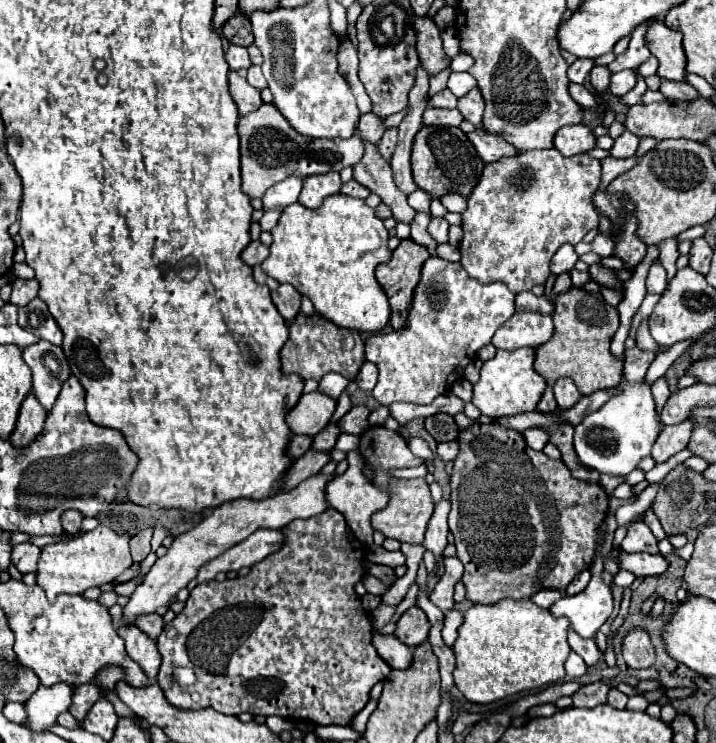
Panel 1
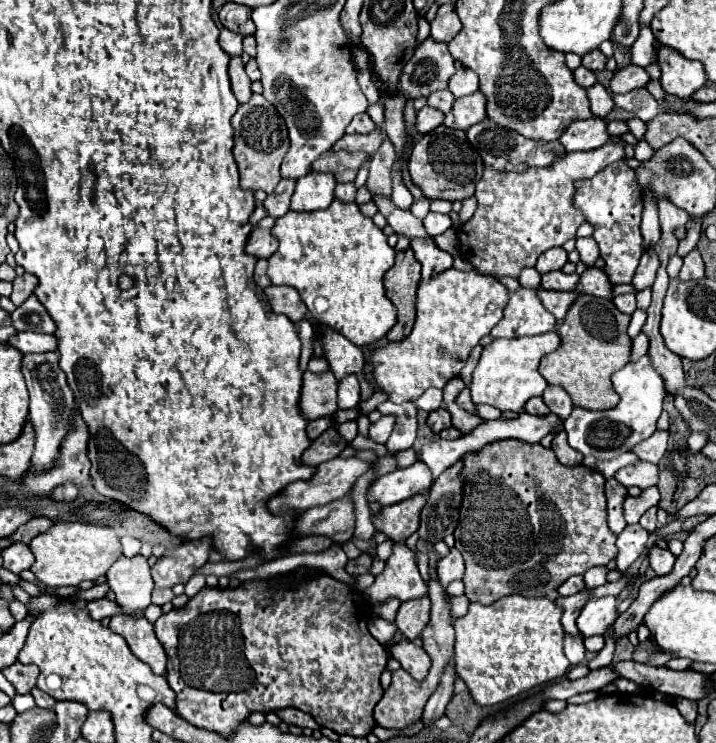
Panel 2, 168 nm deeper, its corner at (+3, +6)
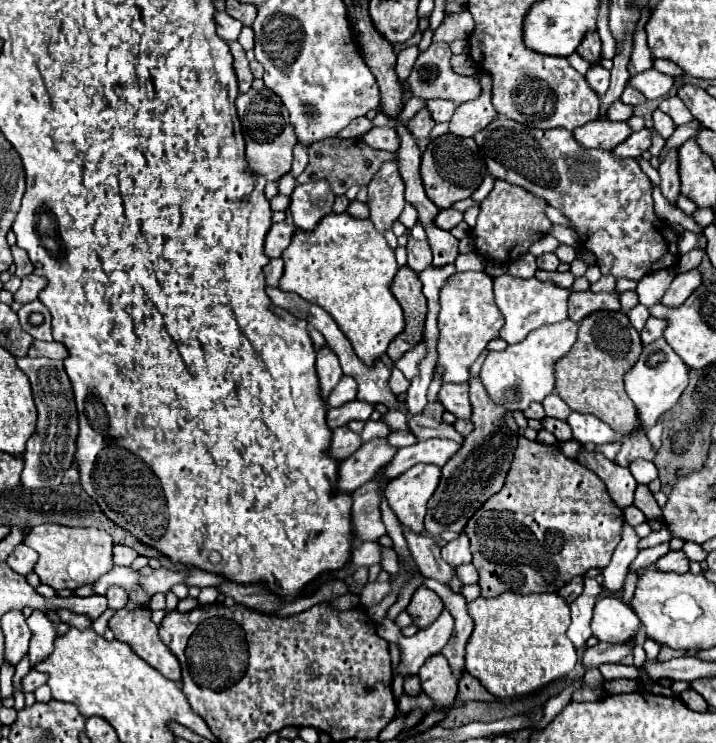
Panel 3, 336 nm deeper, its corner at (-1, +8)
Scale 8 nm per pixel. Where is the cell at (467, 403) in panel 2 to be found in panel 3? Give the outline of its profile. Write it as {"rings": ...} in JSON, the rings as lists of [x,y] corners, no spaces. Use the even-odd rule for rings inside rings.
{"rings":[[[470,378],[468,384],[474,430],[470,436],[466,436],[462,448],[444,464],[440,484],[428,500],[424,528],[432,536],[440,536],[446,530],[462,532],[468,518],[480,508],[480,504],[484,504],[492,494],[502,488],[516,450],[516,440],[520,436],[520,428],[512,420],[510,412],[488,398],[486,390],[480,384],[480,378]]]}

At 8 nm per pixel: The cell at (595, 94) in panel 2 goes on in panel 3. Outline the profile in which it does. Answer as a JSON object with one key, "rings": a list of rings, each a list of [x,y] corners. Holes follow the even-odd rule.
{"rings":[[[616,100],[612,108],[608,108],[608,120],[628,120],[632,116],[632,106]]]}

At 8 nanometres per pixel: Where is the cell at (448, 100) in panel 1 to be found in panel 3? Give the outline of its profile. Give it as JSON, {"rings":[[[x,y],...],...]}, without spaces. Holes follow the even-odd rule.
{"rings":[[[428,100],[426,106],[428,106],[428,110],[436,122],[450,120],[454,110],[456,110],[456,104],[452,104],[452,100]]]}

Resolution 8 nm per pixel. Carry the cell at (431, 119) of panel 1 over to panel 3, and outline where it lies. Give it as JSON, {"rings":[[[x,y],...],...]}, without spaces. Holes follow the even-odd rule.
{"rings":[[[424,108],[424,110],[420,110],[414,118],[408,120],[408,130],[412,132],[414,138],[422,140],[422,138],[428,138],[428,136],[430,136],[434,124],[436,124],[436,122],[432,120],[432,116],[428,116],[428,108]]]}

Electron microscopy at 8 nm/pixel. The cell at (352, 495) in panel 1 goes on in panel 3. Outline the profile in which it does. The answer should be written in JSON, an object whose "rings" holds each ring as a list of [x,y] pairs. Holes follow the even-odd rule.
{"rings":[[[416,464],[412,466],[408,472],[396,476],[394,480],[390,480],[386,484],[386,498],[388,504],[394,508],[394,514],[398,516],[398,520],[410,528],[412,532],[420,534],[424,532],[424,514],[426,514],[426,502],[430,500],[430,496],[434,494],[436,486],[440,480],[440,468],[432,466],[432,464]]]}

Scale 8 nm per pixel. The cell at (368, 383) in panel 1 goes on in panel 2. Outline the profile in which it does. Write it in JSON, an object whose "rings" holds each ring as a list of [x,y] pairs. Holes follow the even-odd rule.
{"rings":[[[346,376],[338,384],[338,408],[348,410],[360,402],[360,384],[356,376]]]}

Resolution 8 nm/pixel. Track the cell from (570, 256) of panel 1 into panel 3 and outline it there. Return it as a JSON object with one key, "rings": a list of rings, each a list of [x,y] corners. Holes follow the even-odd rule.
{"rings":[[[542,254],[538,256],[538,268],[540,270],[556,270],[560,264],[558,256],[556,254]]]}

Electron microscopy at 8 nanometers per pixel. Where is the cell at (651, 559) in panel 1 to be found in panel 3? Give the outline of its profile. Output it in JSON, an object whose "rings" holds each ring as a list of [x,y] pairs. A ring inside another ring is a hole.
{"rings":[[[670,550],[668,554],[664,554],[656,562],[656,568],[660,572],[678,572],[678,574],[684,574],[684,572],[688,572],[688,564],[690,564],[690,560],[686,558],[686,554],[682,550],[678,550],[678,552]]]}

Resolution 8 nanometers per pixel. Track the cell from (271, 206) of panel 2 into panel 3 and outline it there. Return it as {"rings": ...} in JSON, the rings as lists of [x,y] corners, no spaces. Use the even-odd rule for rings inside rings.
{"rings":[[[296,144],[296,146],[294,146],[294,162],[292,162],[292,170],[290,170],[290,174],[292,174],[294,178],[298,178],[300,172],[304,172],[304,168],[306,168],[306,164],[308,164],[308,152],[306,152],[306,150],[308,150],[308,148],[302,146],[302,144]]]}

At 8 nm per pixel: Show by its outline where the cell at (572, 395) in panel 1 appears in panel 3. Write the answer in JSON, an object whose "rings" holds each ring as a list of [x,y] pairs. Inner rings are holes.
{"rings":[[[550,394],[548,398],[544,398],[542,402],[544,410],[546,410],[546,416],[552,416],[552,418],[560,418],[560,420],[566,420],[570,416],[570,406],[558,396],[558,394]]]}

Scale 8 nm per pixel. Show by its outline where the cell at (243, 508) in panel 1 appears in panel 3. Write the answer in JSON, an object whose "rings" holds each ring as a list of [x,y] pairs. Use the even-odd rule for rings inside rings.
{"rings":[[[372,440],[360,446],[352,456],[338,466],[338,492],[354,492],[376,476],[376,472],[386,466],[396,454],[396,448],[388,446],[386,440]]]}

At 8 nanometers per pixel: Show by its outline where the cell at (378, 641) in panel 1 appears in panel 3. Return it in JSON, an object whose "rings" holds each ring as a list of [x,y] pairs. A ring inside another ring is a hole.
{"rings":[[[442,654],[430,656],[422,664],[418,676],[420,676],[420,682],[422,682],[422,690],[434,700],[436,708],[444,708],[444,706],[454,704],[458,682],[452,676],[448,662]]]}

